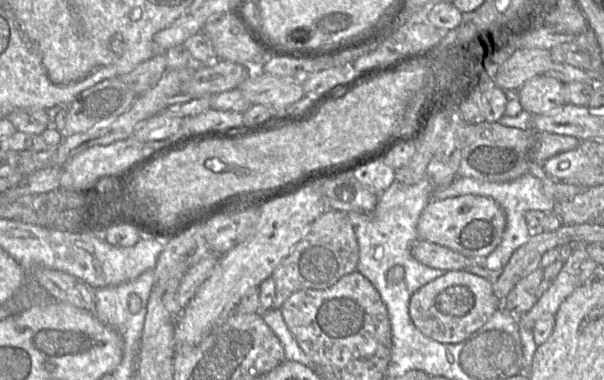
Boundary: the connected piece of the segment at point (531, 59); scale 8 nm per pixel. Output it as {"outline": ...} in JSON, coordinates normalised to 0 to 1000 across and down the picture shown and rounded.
{"outline":[[[853,129],[825,182],[816,221],[834,237],[859,237],[879,205],[904,192],[916,166],[907,129]]]}

